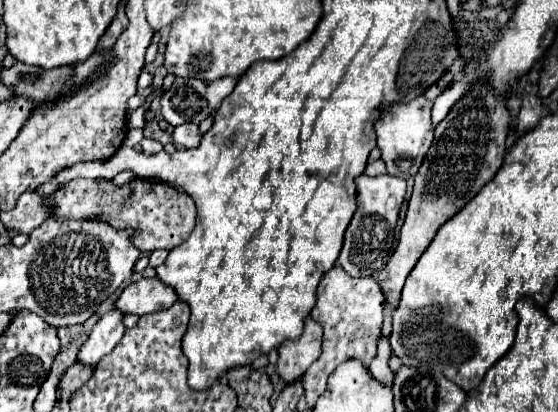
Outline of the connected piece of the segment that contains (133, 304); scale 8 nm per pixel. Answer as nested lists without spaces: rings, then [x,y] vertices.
[[[139,279],[123,289],[115,307],[123,313],[147,315],[161,309],[169,309],[177,301],[173,287],[165,285],[161,279]]]

